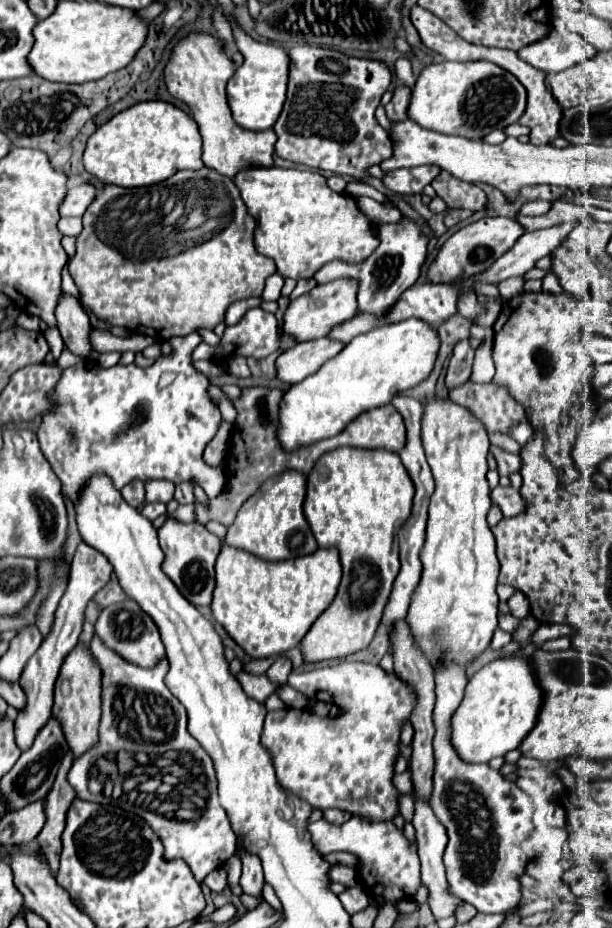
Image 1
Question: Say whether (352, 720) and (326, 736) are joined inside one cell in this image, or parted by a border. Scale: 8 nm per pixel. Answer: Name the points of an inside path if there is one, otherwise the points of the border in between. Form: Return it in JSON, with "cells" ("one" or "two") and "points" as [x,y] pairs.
{"cells":"one","points":[[338,728]]}

